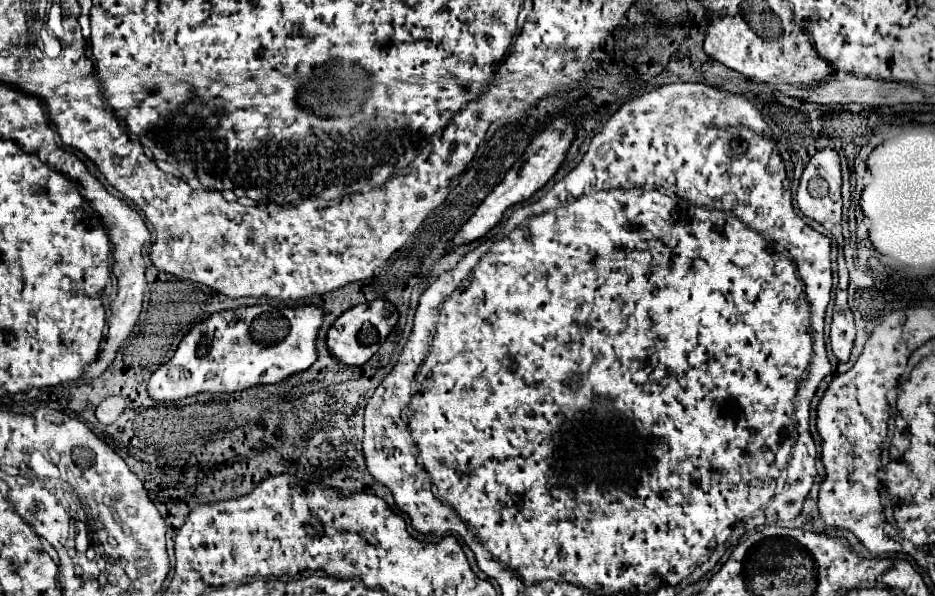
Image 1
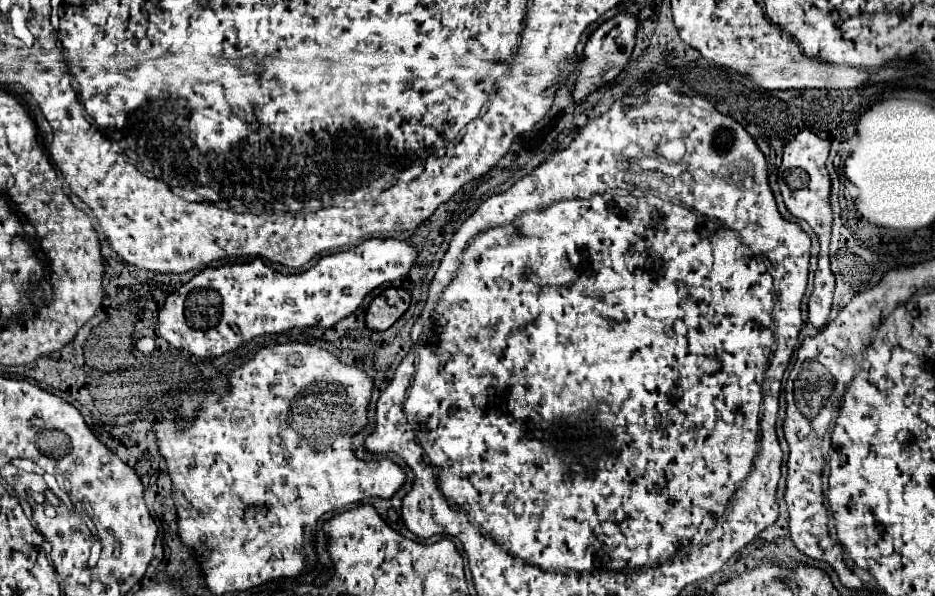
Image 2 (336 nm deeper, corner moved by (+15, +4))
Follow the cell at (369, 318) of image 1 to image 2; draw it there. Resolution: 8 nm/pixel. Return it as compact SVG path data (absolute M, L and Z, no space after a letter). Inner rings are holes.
M389 287L385 289L381 295L377 295L373 299L373 303L367 309L367 327L373 331L385 331L389 329L411 305L411 293L405 289L397 289L397 287Z

